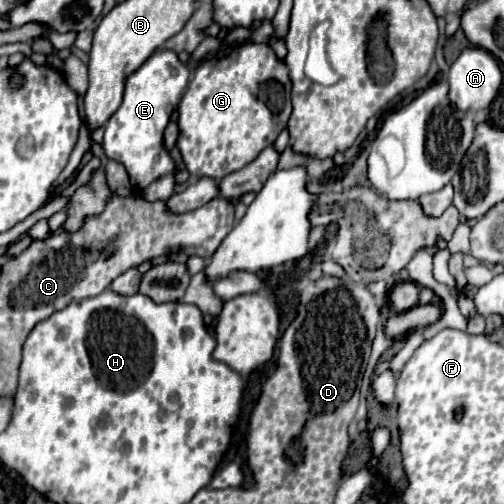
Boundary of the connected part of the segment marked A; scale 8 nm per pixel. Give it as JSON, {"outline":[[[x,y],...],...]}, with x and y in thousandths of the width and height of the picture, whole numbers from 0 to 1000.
{"outline":[[[929,91],[893,135],[893,198],[905,206],[909,218],[948,222],[948,218],[968,214],[976,206],[976,198],[984,194],[992,167],[996,167],[992,127],[960,95]]]}

